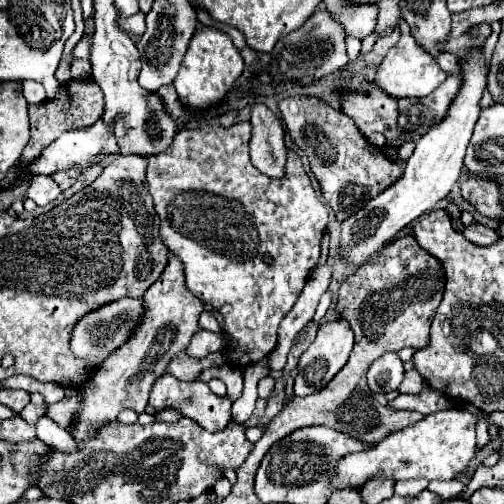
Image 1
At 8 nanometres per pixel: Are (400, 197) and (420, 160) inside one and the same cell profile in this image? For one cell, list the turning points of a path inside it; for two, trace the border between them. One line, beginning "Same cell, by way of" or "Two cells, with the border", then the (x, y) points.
Same cell, by way of (416, 185)

